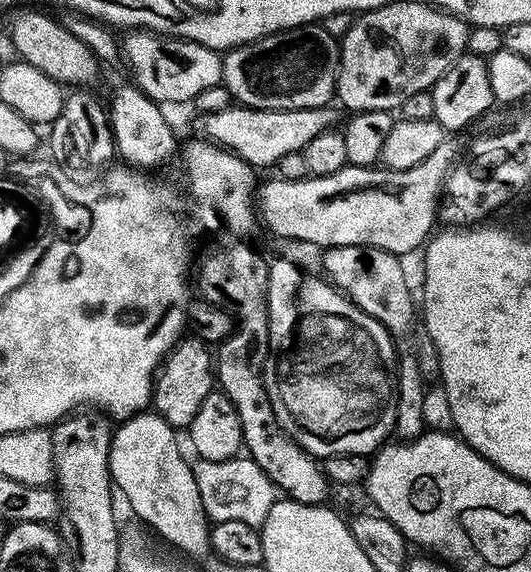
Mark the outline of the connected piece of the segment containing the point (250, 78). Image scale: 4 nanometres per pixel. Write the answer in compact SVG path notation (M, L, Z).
M311 23L280 33L271 33L260 41L239 45L222 58L222 85L237 104L247 109L321 109L336 97L340 41L321 24Z

